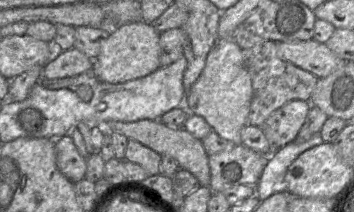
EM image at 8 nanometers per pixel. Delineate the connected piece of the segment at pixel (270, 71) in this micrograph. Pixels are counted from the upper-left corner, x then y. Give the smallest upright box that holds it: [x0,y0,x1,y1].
[242,41,318,127]

